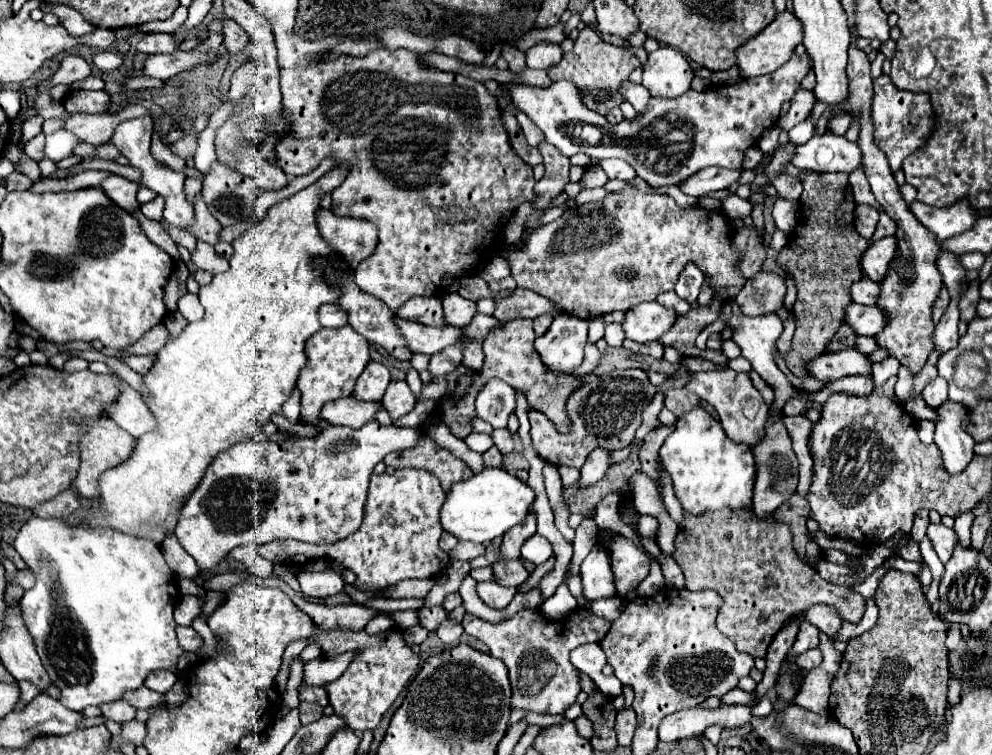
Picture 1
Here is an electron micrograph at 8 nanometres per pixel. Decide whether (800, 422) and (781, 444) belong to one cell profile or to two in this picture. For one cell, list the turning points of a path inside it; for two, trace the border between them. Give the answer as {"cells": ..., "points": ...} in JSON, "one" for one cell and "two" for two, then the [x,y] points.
{"cells":"two","points":[[784,418],[786,430],[791,436],[792,448],[796,453],[799,464],[799,480],[796,493]]}

